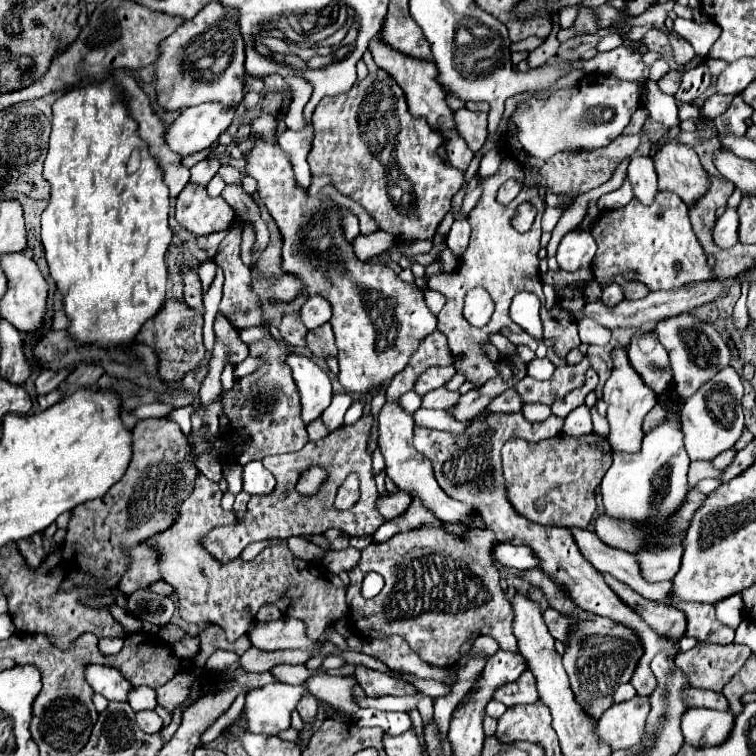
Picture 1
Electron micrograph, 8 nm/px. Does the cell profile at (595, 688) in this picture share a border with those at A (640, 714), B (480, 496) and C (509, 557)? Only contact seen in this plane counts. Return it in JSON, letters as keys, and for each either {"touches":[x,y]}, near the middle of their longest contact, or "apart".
{"A":{"touches":[605,711]},"B":{"touches":[598,615]},"C":{"touches":[528,568]}}

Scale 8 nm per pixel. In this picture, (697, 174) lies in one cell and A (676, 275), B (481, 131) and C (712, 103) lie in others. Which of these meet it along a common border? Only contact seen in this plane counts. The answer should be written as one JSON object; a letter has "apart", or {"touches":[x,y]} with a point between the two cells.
{"A":{"touches":[675,194]},"B":"apart","C":"apart"}

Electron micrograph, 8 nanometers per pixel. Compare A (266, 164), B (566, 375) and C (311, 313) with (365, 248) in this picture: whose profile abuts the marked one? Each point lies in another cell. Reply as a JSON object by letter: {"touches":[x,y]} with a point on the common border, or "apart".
{"A":{"touches":[357,255]},"B":"apart","C":"apart"}

